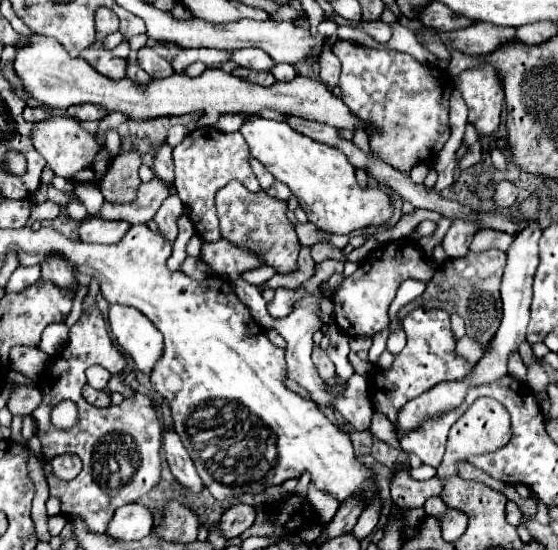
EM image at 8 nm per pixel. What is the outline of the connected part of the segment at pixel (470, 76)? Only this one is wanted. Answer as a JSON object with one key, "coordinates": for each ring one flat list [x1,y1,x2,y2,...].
{"coordinates":[[475,67,455,77,455,87,461,91,469,107,469,123,479,137,489,137,501,123,503,87,493,67]]}

